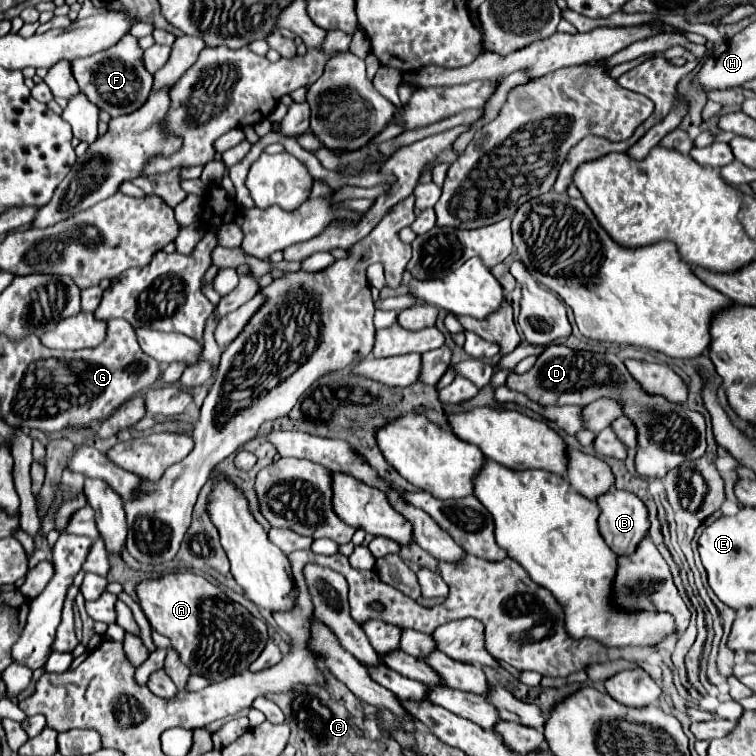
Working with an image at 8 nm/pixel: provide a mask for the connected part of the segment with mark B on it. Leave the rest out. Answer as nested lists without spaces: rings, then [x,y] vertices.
[[[611,489],[597,503],[601,509],[599,531],[605,543],[617,555],[633,555],[641,539],[649,535],[645,503],[637,495],[619,489]]]

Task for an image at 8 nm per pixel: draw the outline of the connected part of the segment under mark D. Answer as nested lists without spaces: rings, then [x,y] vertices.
[[[549,345],[543,355],[539,355],[539,361],[533,365],[531,371],[517,375],[509,373],[507,387],[513,391],[519,391],[527,395],[531,401],[541,405],[589,405],[601,397],[615,399],[621,403],[623,415],[633,421],[637,427],[637,453],[635,453],[635,469],[643,477],[663,477],[667,471],[675,469],[683,459],[697,459],[705,453],[705,417],[699,411],[689,409],[687,405],[671,403],[663,395],[651,395],[645,393],[639,383],[633,379],[633,375],[623,367],[623,361],[613,353],[591,353],[591,351],[573,351],[565,345]]]

